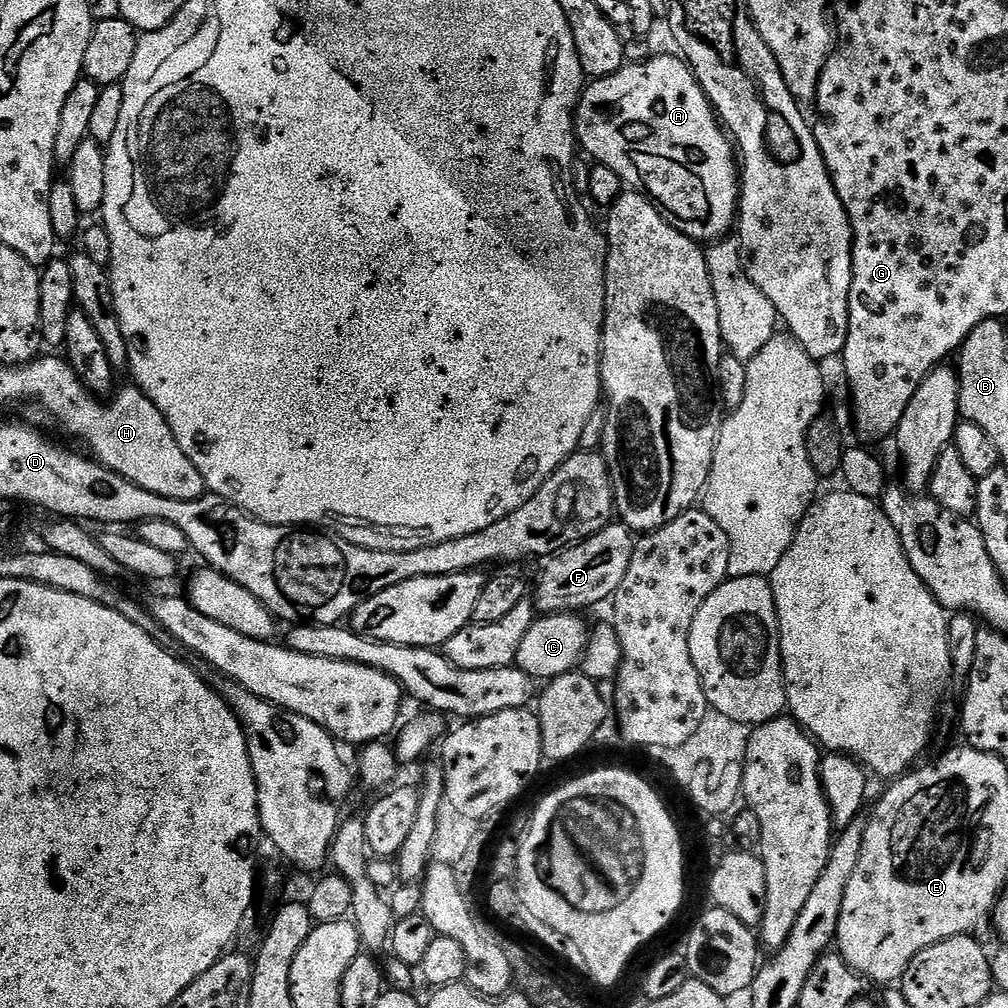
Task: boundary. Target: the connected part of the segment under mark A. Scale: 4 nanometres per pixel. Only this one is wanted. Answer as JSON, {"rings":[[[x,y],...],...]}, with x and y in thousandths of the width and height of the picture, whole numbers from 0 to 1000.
{"rings":[[[674,55],[651,56],[648,60],[637,61],[636,63],[623,62],[609,73],[599,75],[595,79],[587,79],[580,86],[575,96],[569,118],[571,120],[571,138],[574,146],[578,150],[580,147],[588,155],[586,158],[590,162],[605,165],[605,169],[609,169],[609,173],[613,173],[615,180],[626,189],[635,190],[641,197],[647,199],[647,203],[657,212],[657,216],[661,216],[661,220],[665,220],[665,224],[669,224],[669,228],[681,232],[681,236],[691,240],[709,240],[719,232],[725,231],[722,230],[725,226],[727,229],[734,208],[734,181],[736,178],[735,172],[732,170],[731,160],[728,158],[728,143],[718,124],[714,122],[709,107],[702,99],[702,94],[695,89],[694,83],[690,79],[690,74],[687,72],[686,67]]]}

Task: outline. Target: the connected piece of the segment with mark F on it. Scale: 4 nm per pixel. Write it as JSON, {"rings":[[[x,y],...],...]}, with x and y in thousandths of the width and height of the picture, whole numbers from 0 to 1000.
{"rings":[[[608,518],[577,539],[553,548],[541,559],[544,561],[541,562],[536,576],[530,579],[530,602],[533,608],[571,609],[579,605],[575,603],[587,603],[598,595],[599,598],[606,596],[613,581],[617,581],[617,573],[621,573],[621,565],[625,565],[628,539],[628,529],[624,528],[618,520]]]}

